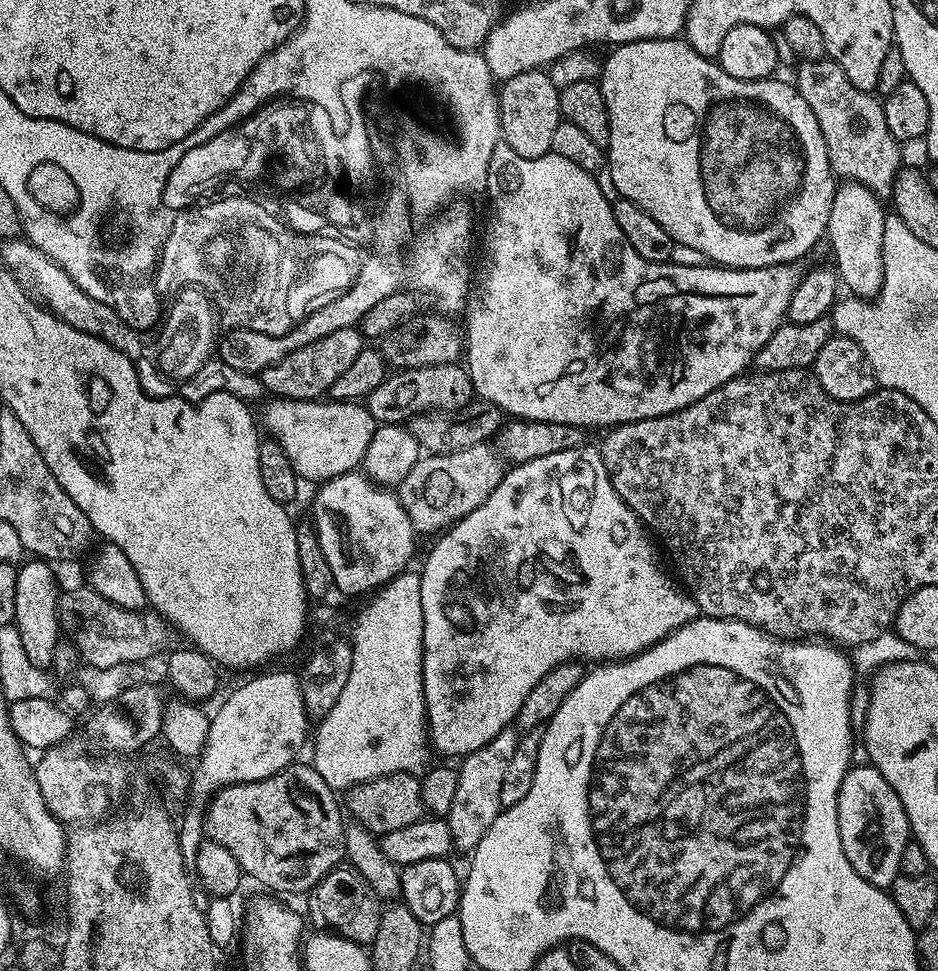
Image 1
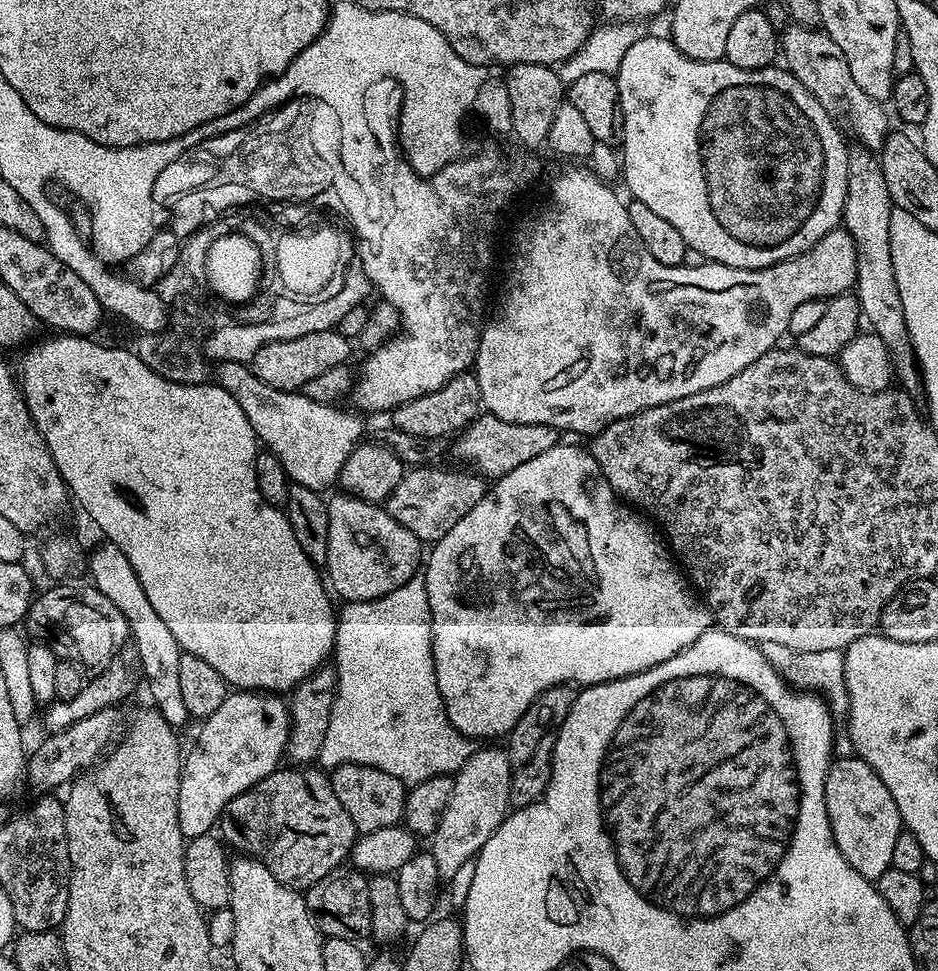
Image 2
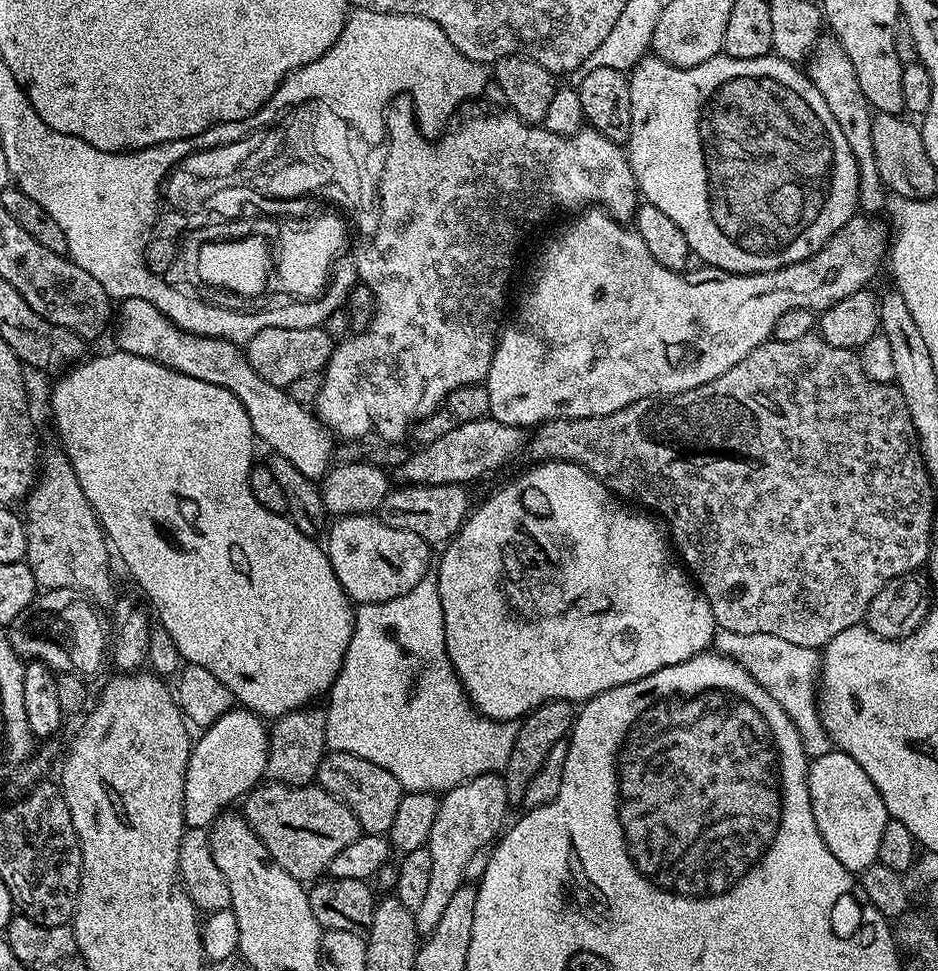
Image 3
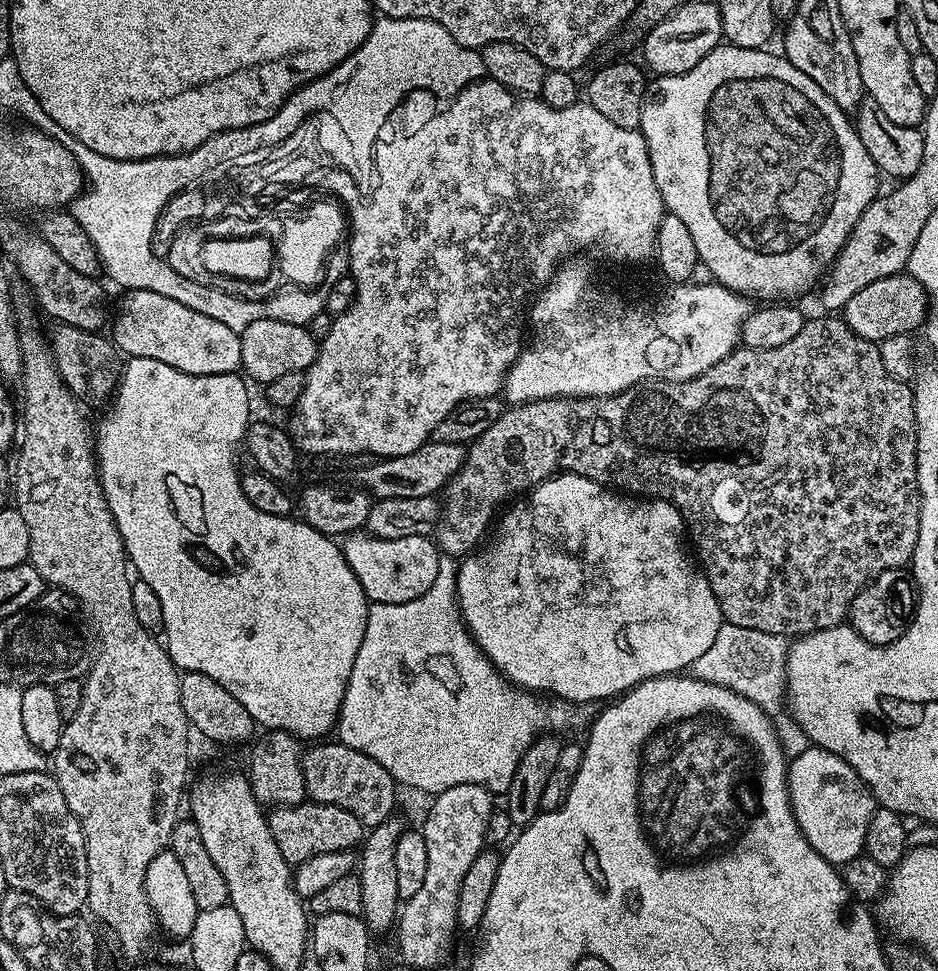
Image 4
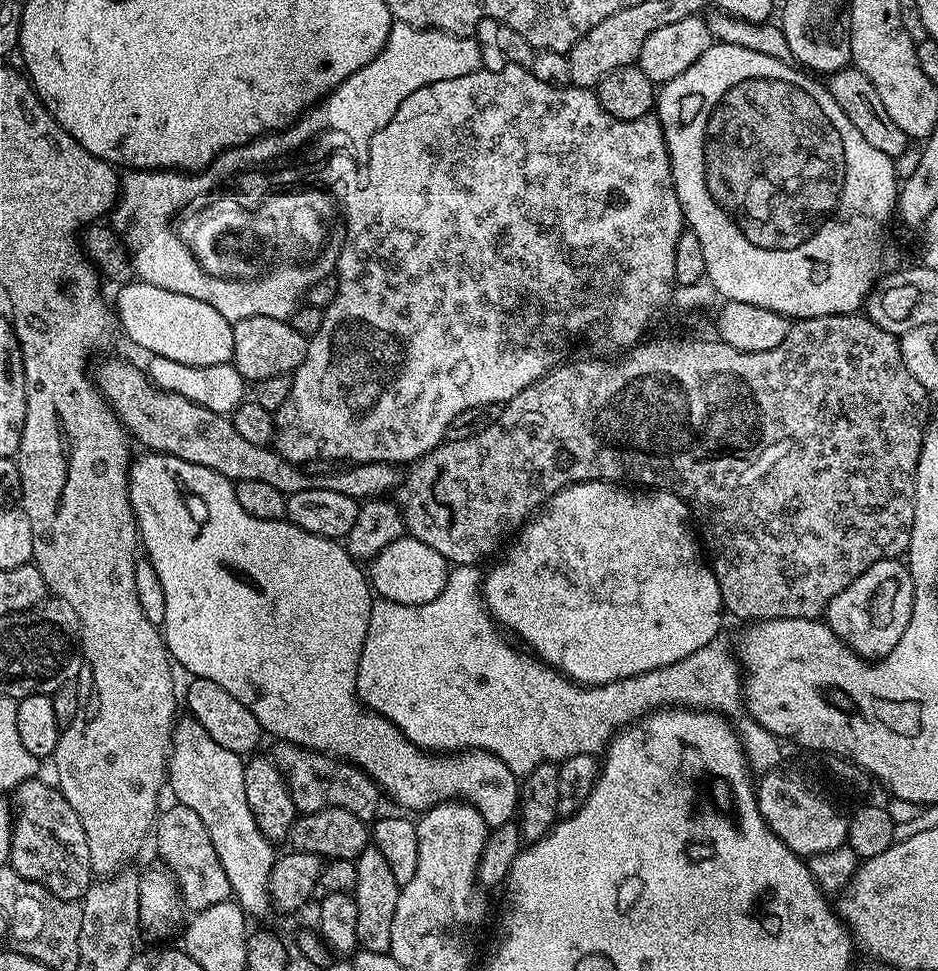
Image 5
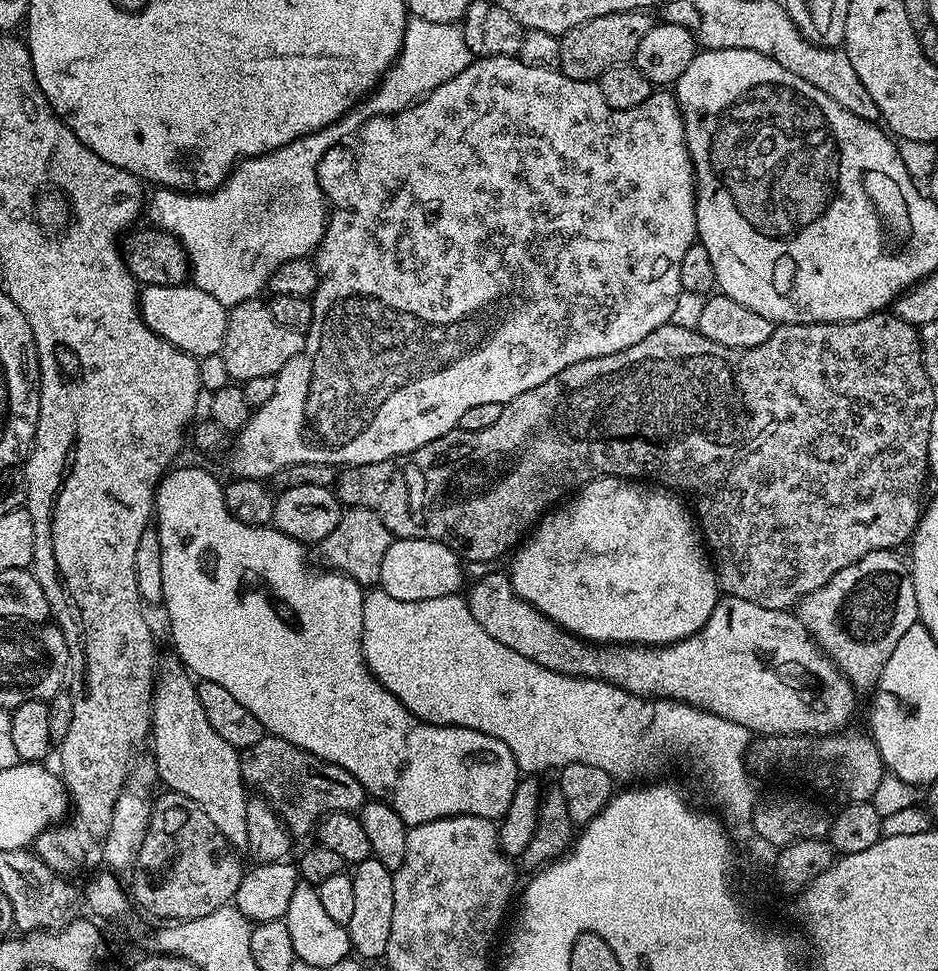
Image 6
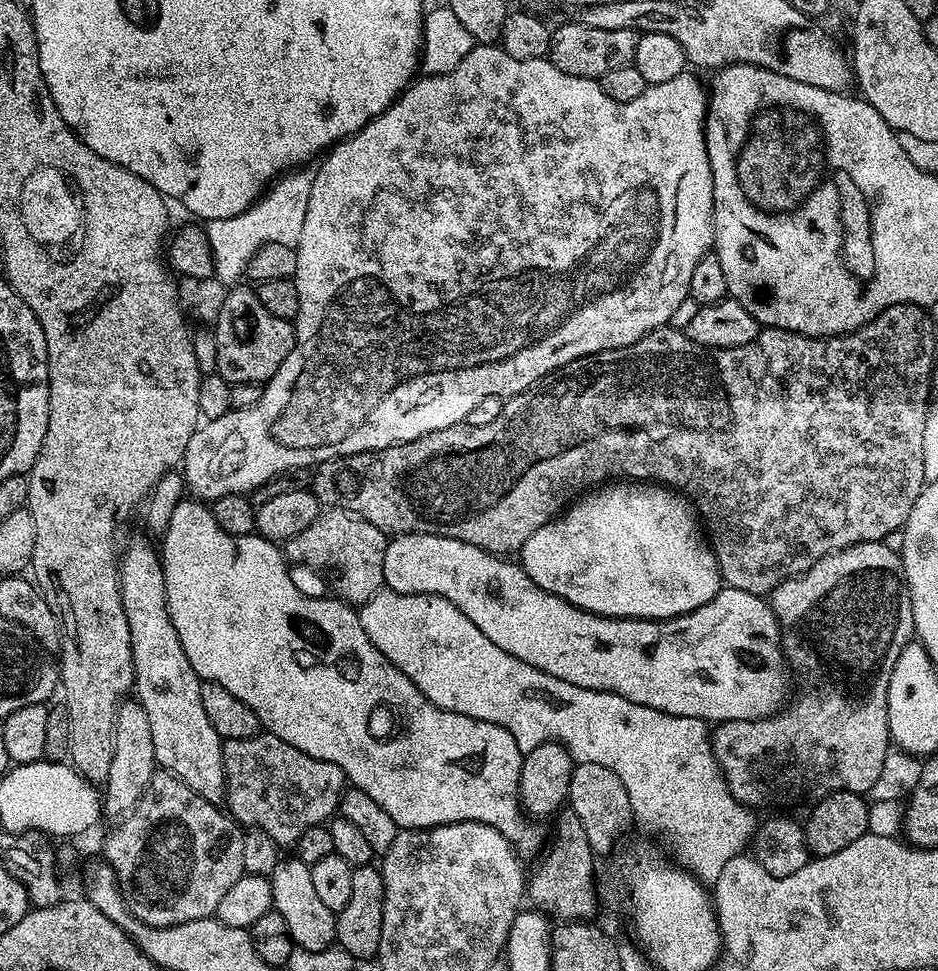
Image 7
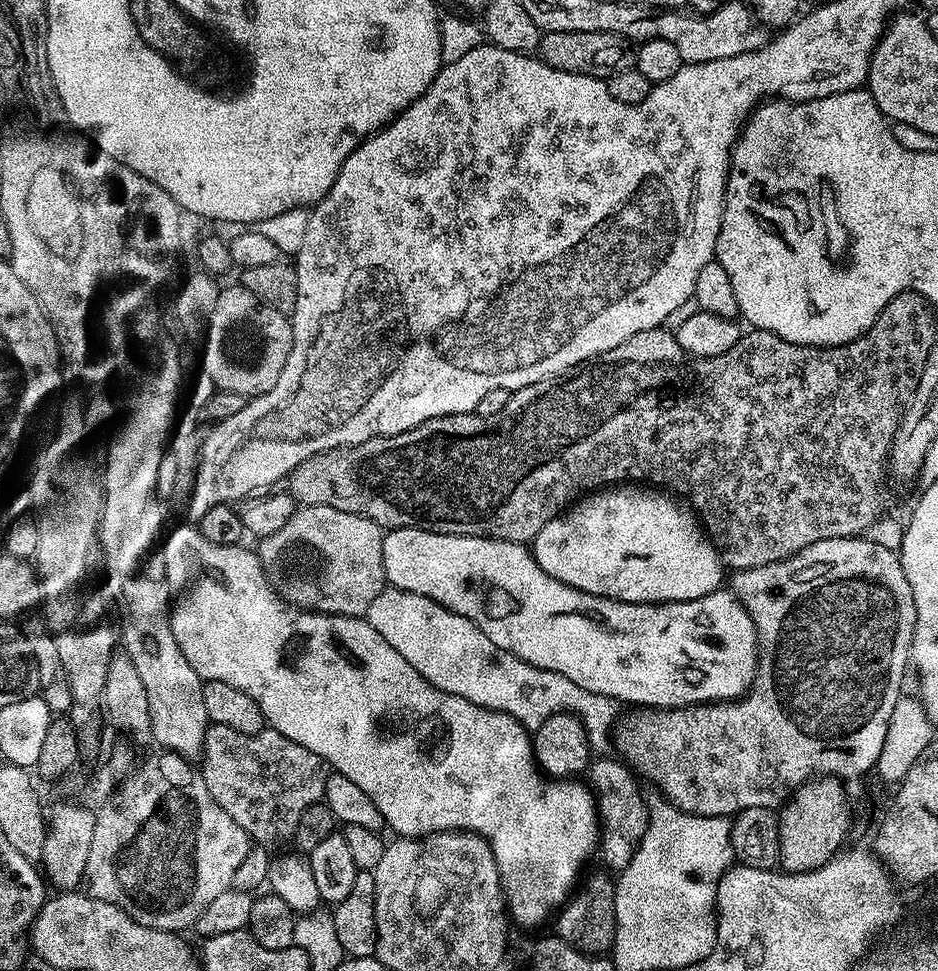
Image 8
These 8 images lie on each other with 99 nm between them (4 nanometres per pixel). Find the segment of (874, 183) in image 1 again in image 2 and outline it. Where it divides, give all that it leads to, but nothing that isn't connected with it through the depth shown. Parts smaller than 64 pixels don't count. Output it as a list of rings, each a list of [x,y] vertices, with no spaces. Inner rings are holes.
[[[789,23],[787,27],[785,32],[783,29],[778,40],[782,60],[784,56],[783,67],[792,72],[794,78],[798,78],[798,82],[802,82],[802,86],[806,86],[810,94],[814,94],[814,98],[818,98],[818,102],[826,111],[832,113],[833,117],[841,121],[844,119],[848,123],[857,145],[869,150],[879,150],[890,131],[889,113],[885,105],[881,101],[870,98],[870,94],[866,94],[866,90],[862,90],[858,82],[854,82],[842,50],[838,50],[838,46],[834,46],[832,39],[819,27],[803,28],[801,24],[793,23]]]

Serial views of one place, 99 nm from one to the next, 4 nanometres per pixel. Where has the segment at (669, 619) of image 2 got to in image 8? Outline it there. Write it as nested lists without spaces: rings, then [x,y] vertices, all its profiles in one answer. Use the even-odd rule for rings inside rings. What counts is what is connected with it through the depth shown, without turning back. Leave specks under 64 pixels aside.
[[[612,486],[607,490],[597,490],[583,498],[577,499],[563,514],[555,516],[530,542],[532,556],[550,574],[550,578],[558,578],[558,582],[566,582],[566,586],[574,586],[586,594],[595,596],[605,596],[611,600],[621,600],[622,602],[638,602],[639,604],[661,604],[662,602],[682,602],[683,600],[693,600],[702,598],[706,594],[717,591],[721,587],[720,579],[726,576],[725,569],[719,552],[713,546],[704,531],[695,511],[687,503],[681,502],[675,495],[664,490],[657,490],[652,486]]]

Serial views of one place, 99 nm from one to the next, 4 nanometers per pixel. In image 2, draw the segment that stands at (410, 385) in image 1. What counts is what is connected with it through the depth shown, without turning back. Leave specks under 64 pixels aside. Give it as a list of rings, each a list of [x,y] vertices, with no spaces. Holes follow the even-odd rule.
[[[469,370],[450,378],[450,382],[446,382],[446,386],[425,396],[414,398],[402,407],[395,409],[390,416],[391,427],[395,431],[414,434],[418,438],[430,438],[431,440],[452,438],[463,432],[475,420],[480,419],[483,408],[482,386],[478,386],[475,371]]]

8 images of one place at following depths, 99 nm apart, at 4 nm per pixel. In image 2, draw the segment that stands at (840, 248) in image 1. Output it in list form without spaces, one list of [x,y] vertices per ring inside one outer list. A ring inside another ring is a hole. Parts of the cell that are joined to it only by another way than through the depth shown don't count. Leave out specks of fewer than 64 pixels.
[[[856,146],[848,154],[846,174],[846,198],[842,226],[850,234],[856,248],[856,283],[854,295],[860,304],[861,317],[867,327],[875,332],[892,356],[895,379],[899,387],[909,394],[916,394],[922,388],[922,373],[908,336],[906,316],[902,314],[898,282],[894,278],[894,262],[890,258],[890,214],[892,199],[886,190],[886,178],[882,178],[879,159],[869,149]]]

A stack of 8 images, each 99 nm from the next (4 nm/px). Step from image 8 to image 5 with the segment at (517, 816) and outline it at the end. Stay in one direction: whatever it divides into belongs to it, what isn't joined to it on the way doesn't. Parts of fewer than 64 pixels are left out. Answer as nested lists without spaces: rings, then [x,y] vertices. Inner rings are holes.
[[[149,451],[148,456],[141,460],[133,459],[128,469],[128,497],[132,503],[132,513],[136,519],[136,531],[139,543],[142,545],[143,555],[154,566],[158,578],[162,582],[162,594],[166,594],[166,614],[162,625],[164,644],[168,647],[168,655],[177,665],[180,664],[192,678],[210,678],[217,686],[222,686],[242,706],[246,706],[258,718],[261,729],[268,732],[277,741],[286,744],[297,744],[303,748],[310,748],[313,752],[322,752],[329,756],[348,761],[361,768],[374,783],[379,786],[381,793],[392,800],[397,800],[404,809],[412,814],[423,814],[435,804],[446,804],[449,800],[458,800],[465,804],[473,804],[482,814],[482,818],[490,826],[513,823],[514,813],[518,808],[518,777],[504,765],[494,754],[465,750],[451,754],[437,754],[425,752],[423,748],[414,746],[404,737],[402,730],[394,726],[384,716],[379,716],[364,707],[356,694],[356,675],[358,662],[368,637],[368,623],[372,617],[374,593],[370,587],[369,577],[343,543],[327,540],[318,534],[310,534],[298,526],[283,520],[263,520],[254,518],[242,510],[236,497],[233,481],[222,474],[210,470],[206,466],[198,466],[194,462],[186,462],[177,456],[166,456],[159,452]]]

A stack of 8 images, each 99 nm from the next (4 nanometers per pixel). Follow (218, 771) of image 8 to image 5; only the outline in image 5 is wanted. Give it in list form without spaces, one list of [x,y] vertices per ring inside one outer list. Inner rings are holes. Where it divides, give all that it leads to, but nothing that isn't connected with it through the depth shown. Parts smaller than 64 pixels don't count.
[[[276,742],[273,745],[270,755],[278,770],[284,775],[284,781],[290,790],[290,798],[294,802],[297,813],[341,808],[350,810],[354,818],[365,822],[377,819],[381,811],[379,808],[382,793],[379,786],[361,768],[349,764],[346,760],[322,752],[313,752],[312,749],[297,744]]]

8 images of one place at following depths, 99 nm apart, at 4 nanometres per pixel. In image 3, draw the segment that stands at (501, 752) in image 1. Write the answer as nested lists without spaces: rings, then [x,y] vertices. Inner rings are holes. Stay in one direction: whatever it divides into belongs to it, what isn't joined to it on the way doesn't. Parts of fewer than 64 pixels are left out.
[[[500,774],[476,776],[440,796],[438,818],[434,818],[434,826],[426,845],[430,854],[430,886],[426,889],[426,899],[422,901],[422,906],[414,910],[420,934],[432,932],[434,926],[438,926],[450,898],[454,898],[458,889],[465,887],[464,875],[467,874],[472,859],[501,835],[505,827],[504,815],[508,811],[508,791],[504,777]]]

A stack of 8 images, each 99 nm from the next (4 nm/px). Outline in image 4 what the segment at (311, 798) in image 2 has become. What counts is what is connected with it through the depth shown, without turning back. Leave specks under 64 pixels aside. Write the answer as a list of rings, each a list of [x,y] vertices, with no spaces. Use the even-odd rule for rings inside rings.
[[[301,802],[287,806],[276,806],[267,813],[270,834],[282,850],[282,858],[295,866],[314,858],[314,854],[330,854],[338,850],[352,850],[361,843],[366,829],[350,810],[342,810],[333,804]]]

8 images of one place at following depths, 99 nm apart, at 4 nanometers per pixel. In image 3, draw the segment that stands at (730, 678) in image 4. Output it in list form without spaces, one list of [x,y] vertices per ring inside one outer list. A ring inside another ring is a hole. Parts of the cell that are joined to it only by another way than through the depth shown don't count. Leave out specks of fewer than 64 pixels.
[[[725,628],[719,629],[714,637],[714,648],[721,656],[727,656],[741,664],[756,681],[763,686],[786,710],[790,722],[796,724],[804,752],[812,760],[833,751],[834,745],[828,732],[820,725],[818,709],[818,669],[822,656],[817,649],[794,646],[786,638],[774,638],[774,634],[734,634]]]

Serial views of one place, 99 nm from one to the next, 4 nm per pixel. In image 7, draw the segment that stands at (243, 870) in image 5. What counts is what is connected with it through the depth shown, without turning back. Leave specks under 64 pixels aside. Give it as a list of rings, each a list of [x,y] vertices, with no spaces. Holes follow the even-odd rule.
[[[143,539],[132,540],[125,548],[123,545],[118,556],[122,606],[126,610],[126,622],[130,622],[136,679],[134,696],[142,710],[146,710],[146,718],[150,718],[157,765],[186,782],[194,794],[219,805],[224,800],[224,745],[218,730],[214,730],[210,718],[206,718],[200,693],[202,681],[194,666],[190,666],[178,630],[172,625],[161,557],[157,549],[156,552],[152,549],[153,541]]]

